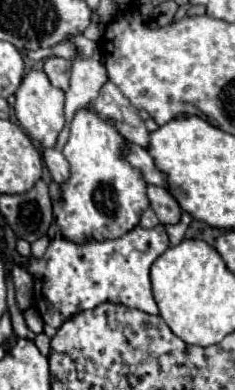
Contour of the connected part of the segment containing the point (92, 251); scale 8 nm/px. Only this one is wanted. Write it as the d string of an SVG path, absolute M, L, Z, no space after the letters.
M158 224L150 230L136 226L122 238L106 242L82 242L82 246L62 236L56 236L42 258L32 256L30 242L16 240L16 252L28 258L28 262L20 266L34 280L36 310L40 312L42 320L52 328L62 326L62 322L68 322L70 318L74 318L74 314L80 314L82 310L94 310L94 306L100 306L102 302L118 302L158 316L160 312L154 302L150 284L150 266L160 254L168 250L168 246L170 242L164 224Z

